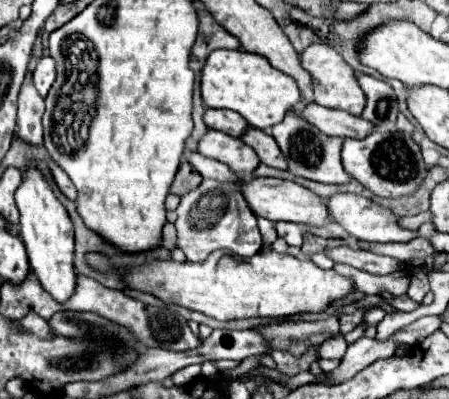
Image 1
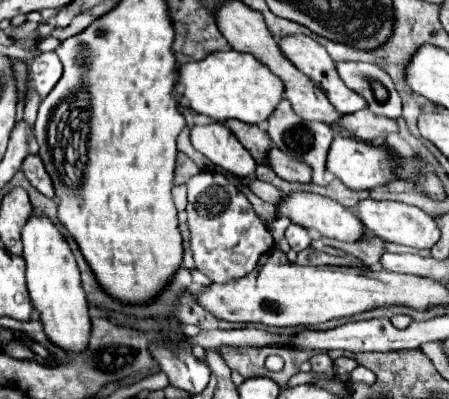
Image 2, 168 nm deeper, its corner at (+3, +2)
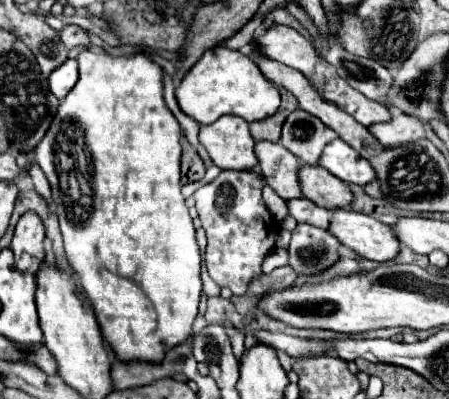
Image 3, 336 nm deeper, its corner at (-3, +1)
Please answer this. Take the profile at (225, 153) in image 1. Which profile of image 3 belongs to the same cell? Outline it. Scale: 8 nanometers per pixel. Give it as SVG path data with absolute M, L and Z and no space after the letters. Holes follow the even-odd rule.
M226 115L210 125L202 125L198 139L220 169L250 171L258 167L254 139L240 117Z

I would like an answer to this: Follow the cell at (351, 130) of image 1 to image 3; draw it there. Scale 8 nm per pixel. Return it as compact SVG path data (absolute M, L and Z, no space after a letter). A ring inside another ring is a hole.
M398 113L398 115L394 115L386 123L370 125L368 131L384 147L396 147L396 145L406 145L406 143L412 143L412 141L422 139L424 137L424 123Z

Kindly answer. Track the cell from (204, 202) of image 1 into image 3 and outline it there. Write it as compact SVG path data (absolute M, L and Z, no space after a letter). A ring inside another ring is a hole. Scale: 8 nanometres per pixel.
M222 171L212 183L202 185L194 193L194 199L208 237L204 259L210 277L234 295L244 295L250 281L262 275L262 263L276 247L276 235L280 231L278 221L262 201L260 177L254 171Z

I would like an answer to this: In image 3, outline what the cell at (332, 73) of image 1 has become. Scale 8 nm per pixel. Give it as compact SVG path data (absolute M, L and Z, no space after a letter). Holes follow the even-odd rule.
M274 25L274 27L266 29L264 35L260 35L256 41L264 49L266 57L278 59L284 65L302 71L306 75L306 79L316 87L316 91L326 101L336 103L342 111L346 111L348 115L352 115L358 123L362 123L362 125L368 127L368 125L378 123L378 121L390 121L392 115L390 115L390 111L386 107L382 107L378 101L370 101L368 97L364 97L362 93L358 93L354 87L350 87L342 77L338 77L334 65L330 65L322 55L318 55L318 51L314 49L314 45L306 37L302 37L296 29L286 27L286 25Z

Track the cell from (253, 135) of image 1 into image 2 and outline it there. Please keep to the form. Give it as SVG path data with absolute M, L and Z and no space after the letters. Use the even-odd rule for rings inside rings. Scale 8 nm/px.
M276 146L268 154L268 162L270 162L270 168L282 180L300 182L300 184L306 184L306 182L312 180L312 168L308 168L308 164L304 164L302 160L296 160L296 158L292 158L288 154L284 154Z

